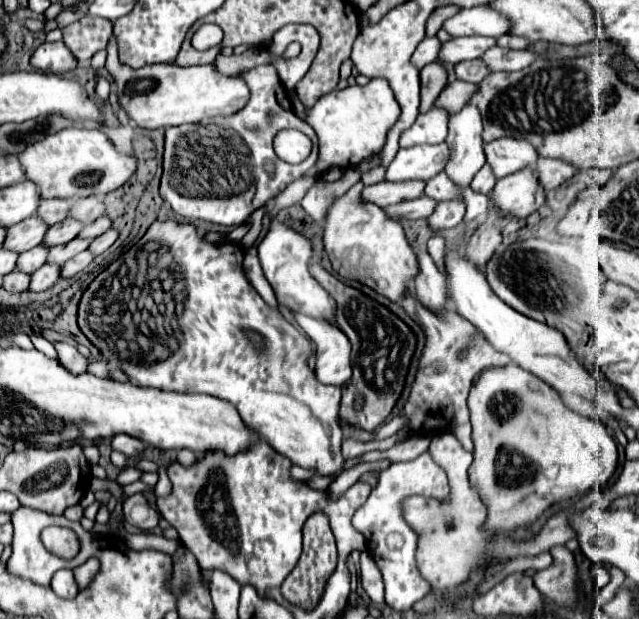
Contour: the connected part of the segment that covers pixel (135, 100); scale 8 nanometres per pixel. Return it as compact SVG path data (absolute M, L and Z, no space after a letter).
M114 40L108 44L106 70L114 80L112 90L116 92L128 118L144 130L202 122L204 118L218 114L234 114L244 108L246 100L250 98L250 90L244 80L238 76L222 76L212 66L182 68L176 64L152 64L148 68L132 70L118 60L118 48Z

